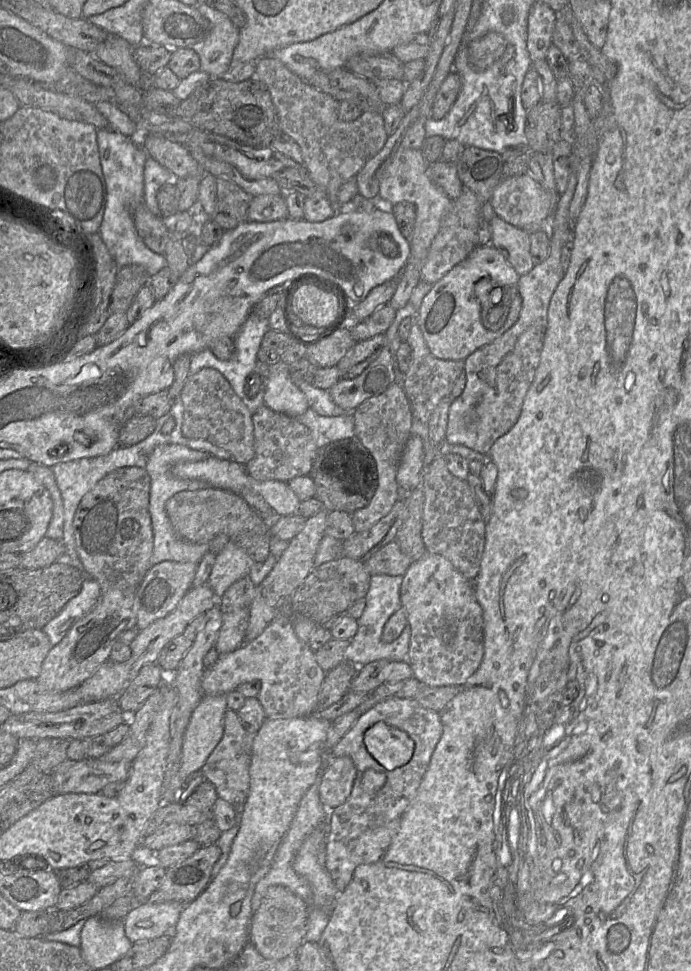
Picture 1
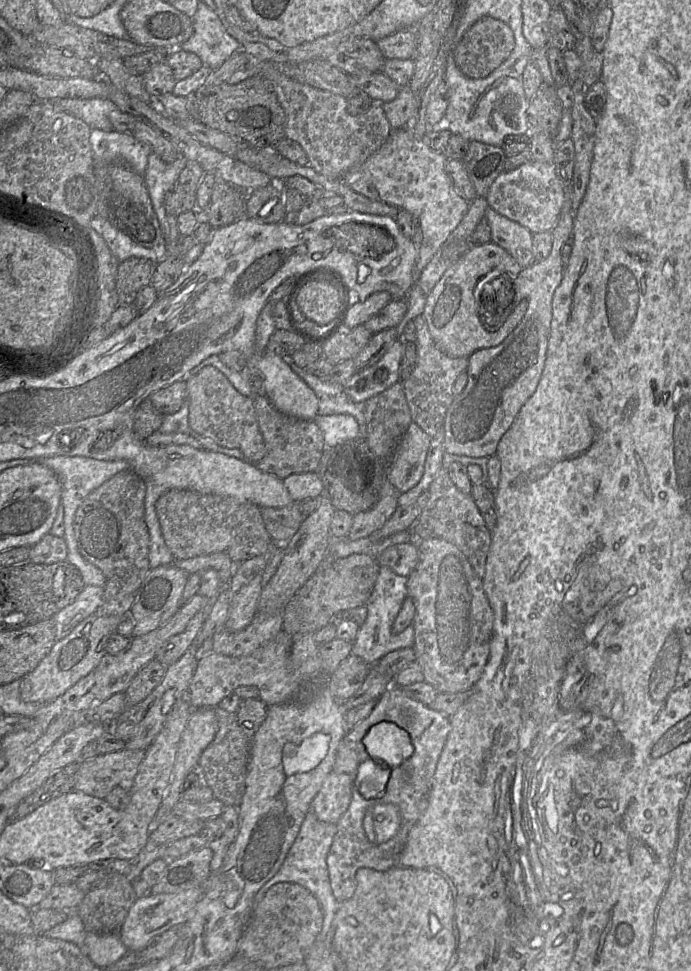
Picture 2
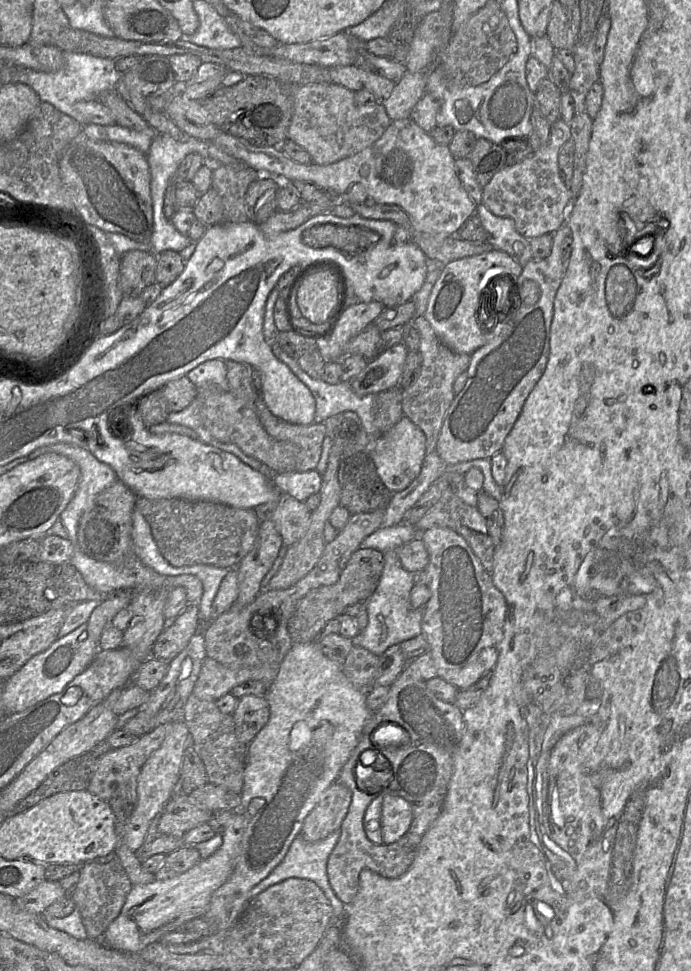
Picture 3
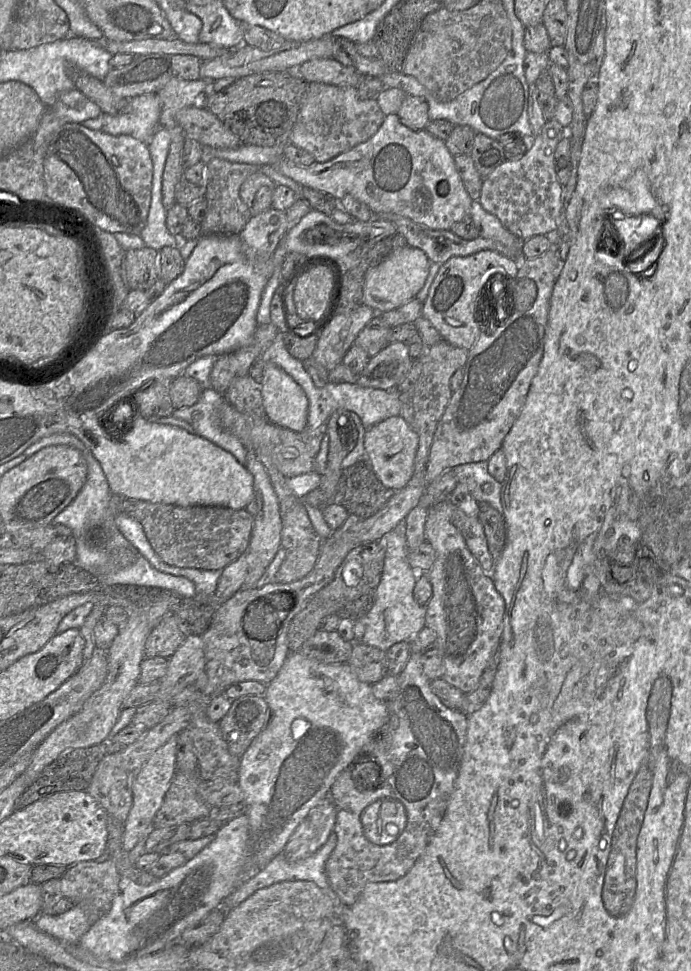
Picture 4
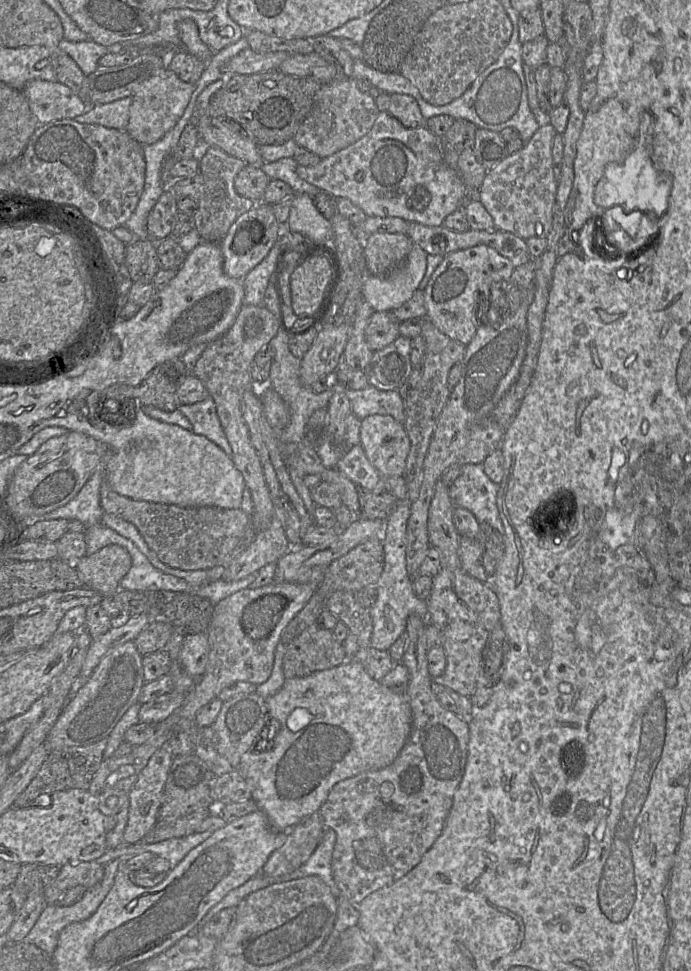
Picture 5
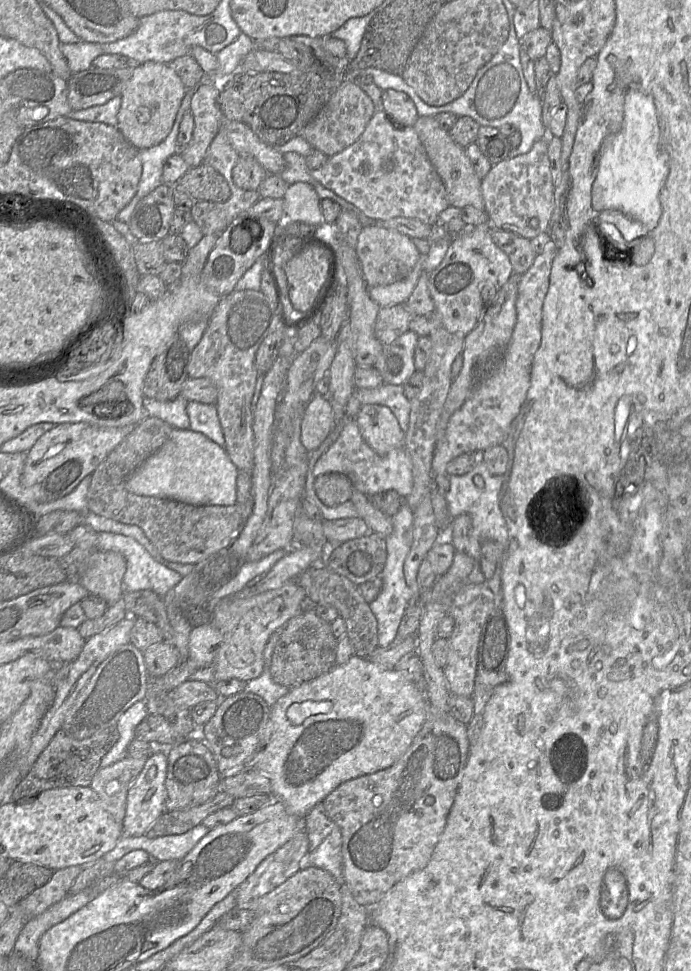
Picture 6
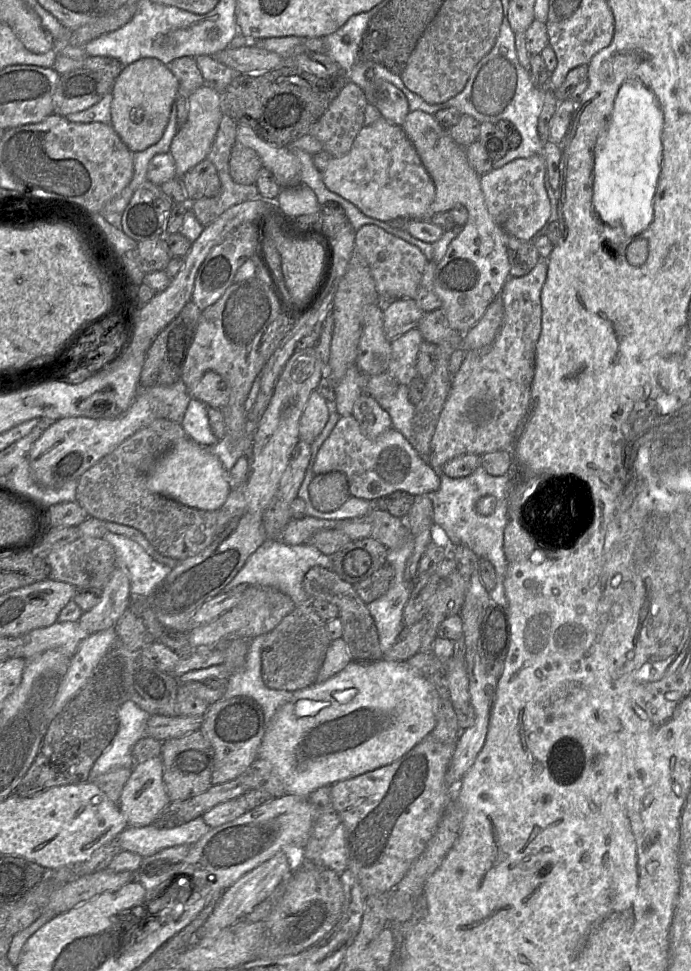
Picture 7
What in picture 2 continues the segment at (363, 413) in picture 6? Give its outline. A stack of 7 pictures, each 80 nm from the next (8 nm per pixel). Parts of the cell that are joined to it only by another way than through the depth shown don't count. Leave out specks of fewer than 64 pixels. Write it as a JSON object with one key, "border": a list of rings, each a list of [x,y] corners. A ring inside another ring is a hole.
{"border":[[[412,421],[397,444],[386,467],[386,477],[400,493],[411,490],[421,480],[430,439]]]}

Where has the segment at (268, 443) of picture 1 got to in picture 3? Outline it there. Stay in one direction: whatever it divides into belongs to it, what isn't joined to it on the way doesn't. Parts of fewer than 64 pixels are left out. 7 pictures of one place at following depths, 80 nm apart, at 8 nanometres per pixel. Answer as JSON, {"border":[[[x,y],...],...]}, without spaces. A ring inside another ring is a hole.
{"border":[[[261,397],[257,399],[255,409],[261,424],[271,437],[293,443],[298,447],[294,471],[316,470],[322,452],[322,443],[327,435],[324,423],[301,425],[284,421],[272,414]]]}

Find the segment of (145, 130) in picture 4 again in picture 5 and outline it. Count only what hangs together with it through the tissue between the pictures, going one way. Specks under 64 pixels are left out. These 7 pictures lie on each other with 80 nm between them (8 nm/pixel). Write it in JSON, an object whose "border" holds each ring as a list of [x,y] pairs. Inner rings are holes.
{"border":[[[128,96],[110,103],[93,105],[89,111],[77,116],[74,120],[83,124],[98,124],[125,131],[131,104],[132,96]]]}

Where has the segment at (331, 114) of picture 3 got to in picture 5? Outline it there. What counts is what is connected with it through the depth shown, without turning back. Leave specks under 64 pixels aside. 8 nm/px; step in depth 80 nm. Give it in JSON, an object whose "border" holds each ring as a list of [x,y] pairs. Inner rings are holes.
{"border":[[[338,78],[322,84],[314,97],[309,114],[293,139],[300,147],[315,153],[321,159],[327,158],[365,136],[371,130],[379,112],[375,98],[362,92],[354,78]]]}

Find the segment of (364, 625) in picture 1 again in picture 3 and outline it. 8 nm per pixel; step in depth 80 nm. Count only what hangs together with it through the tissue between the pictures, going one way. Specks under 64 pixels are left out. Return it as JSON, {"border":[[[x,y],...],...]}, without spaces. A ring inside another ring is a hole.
{"border":[[[395,549],[383,554],[384,567],[379,585],[367,601],[368,624],[360,632],[355,644],[381,656],[389,647],[399,645],[422,634],[423,609],[411,605],[410,593],[416,582],[416,575],[405,570]]]}

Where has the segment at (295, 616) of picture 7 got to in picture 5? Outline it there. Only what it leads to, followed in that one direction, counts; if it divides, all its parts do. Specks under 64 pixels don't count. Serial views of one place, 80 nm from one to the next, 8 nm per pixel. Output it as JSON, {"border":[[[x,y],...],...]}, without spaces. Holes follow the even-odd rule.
{"border":[[[317,622],[305,629],[287,646],[283,657],[283,672],[286,679],[305,677],[336,667],[347,660],[342,643],[337,641],[332,631],[321,628]]]}

